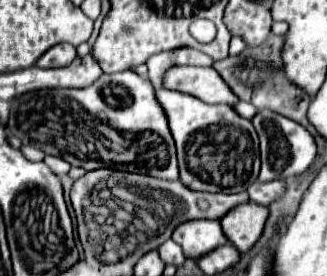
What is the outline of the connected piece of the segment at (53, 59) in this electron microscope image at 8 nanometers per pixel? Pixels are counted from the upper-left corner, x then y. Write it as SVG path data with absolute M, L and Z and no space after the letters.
M55 44L53 48L49 48L39 60L37 66L39 68L63 68L69 66L75 60L75 46L71 44Z

